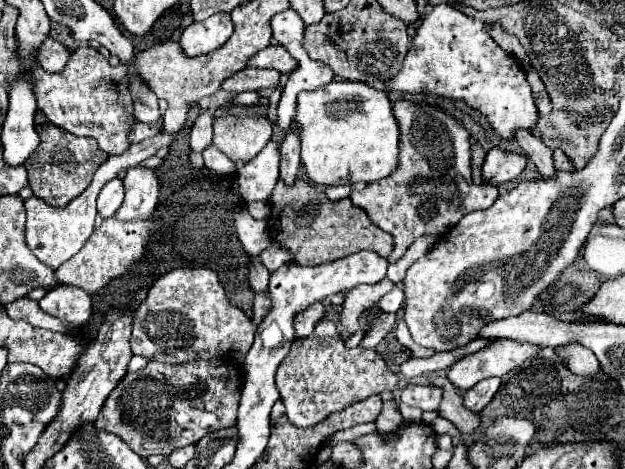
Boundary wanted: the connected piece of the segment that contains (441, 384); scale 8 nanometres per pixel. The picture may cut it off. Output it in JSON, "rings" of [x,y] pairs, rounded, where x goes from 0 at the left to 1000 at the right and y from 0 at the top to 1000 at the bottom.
{"rings":[[[694,804],[691,821],[707,829],[707,838],[710,838],[707,842],[707,859],[701,868],[701,885],[717,893],[739,923],[739,936],[742,936],[742,945],[749,953],[758,949],[755,923],[768,910],[771,889],[765,881],[758,881],[758,876],[742,868],[739,834],[733,834],[726,821],[720,821],[720,812],[714,804]]]}

